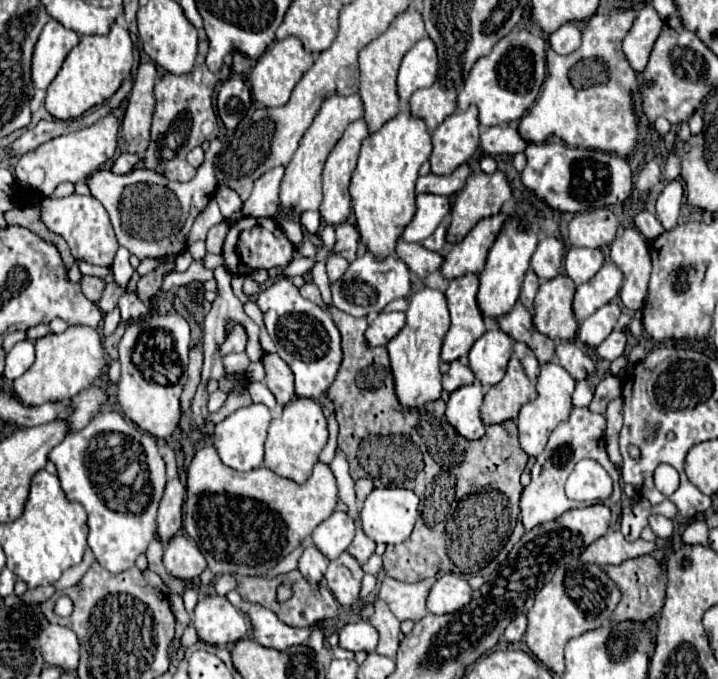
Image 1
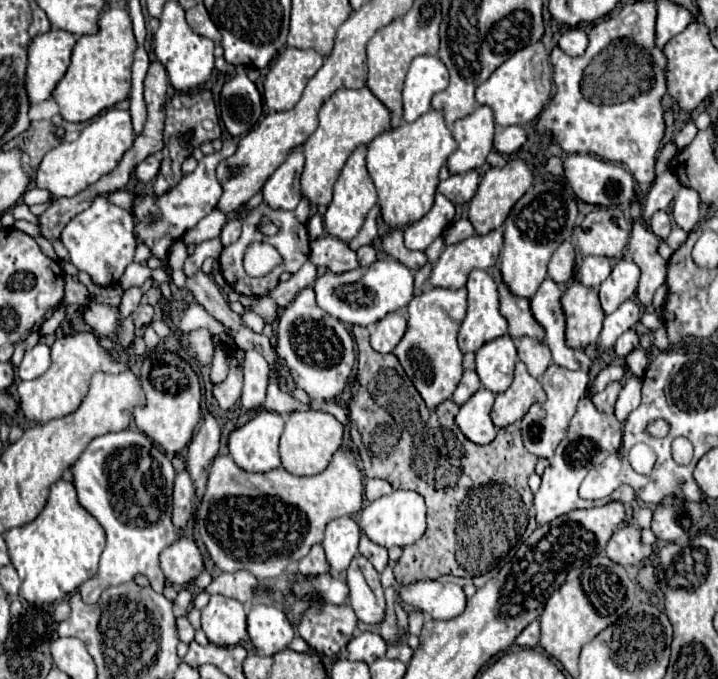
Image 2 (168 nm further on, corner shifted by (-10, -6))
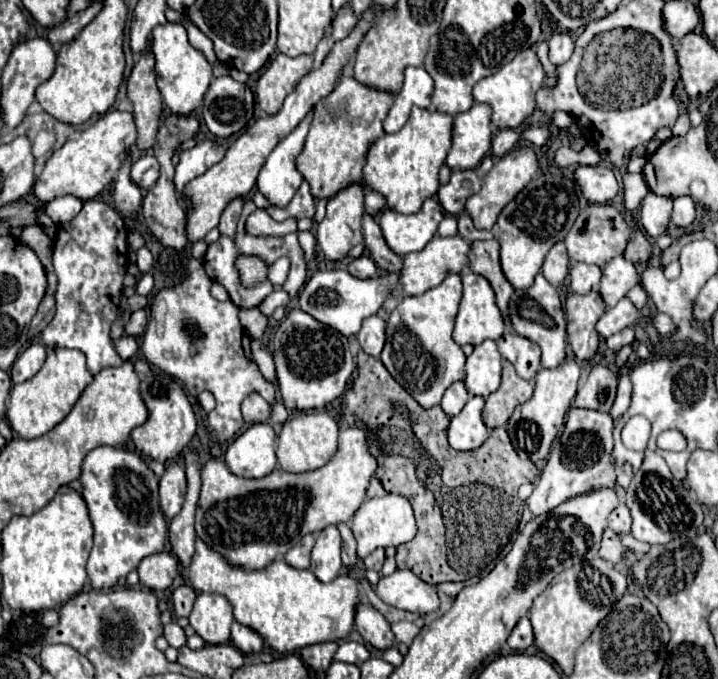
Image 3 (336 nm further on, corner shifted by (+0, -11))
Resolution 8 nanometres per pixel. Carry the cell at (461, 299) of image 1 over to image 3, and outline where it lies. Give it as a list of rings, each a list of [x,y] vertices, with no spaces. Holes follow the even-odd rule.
[[[464,271],[462,273],[462,283],[464,283],[464,297],[460,303],[460,311],[456,317],[456,327],[454,327],[454,341],[458,345],[480,345],[484,339],[500,339],[504,333],[504,319],[500,309],[496,307],[496,295],[492,291],[492,285],[488,279],[482,275],[476,275],[474,271]]]

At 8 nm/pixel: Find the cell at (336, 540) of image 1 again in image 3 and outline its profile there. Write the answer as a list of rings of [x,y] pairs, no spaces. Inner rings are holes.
[[[334,525],[318,533],[314,543],[314,559],[310,555],[310,569],[322,583],[330,583],[332,579],[338,577],[342,569],[340,549],[342,549],[342,539]]]

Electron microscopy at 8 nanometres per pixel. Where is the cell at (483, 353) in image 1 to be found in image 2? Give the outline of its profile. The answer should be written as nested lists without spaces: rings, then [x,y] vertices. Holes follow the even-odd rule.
[[[500,336],[484,344],[476,352],[476,372],[484,388],[494,394],[504,392],[512,382],[516,360],[516,346],[510,336]]]

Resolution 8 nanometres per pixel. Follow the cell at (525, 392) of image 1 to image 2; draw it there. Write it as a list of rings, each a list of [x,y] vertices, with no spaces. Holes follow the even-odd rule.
[[[522,362],[516,364],[514,382],[510,388],[496,396],[494,408],[492,408],[492,422],[498,428],[506,428],[518,420],[524,418],[526,410],[534,402],[544,402],[546,394],[540,382],[528,374],[526,366]]]

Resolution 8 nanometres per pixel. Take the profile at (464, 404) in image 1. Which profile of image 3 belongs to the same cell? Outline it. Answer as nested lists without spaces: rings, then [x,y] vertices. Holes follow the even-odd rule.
[[[470,397],[464,409],[450,419],[448,441],[458,451],[478,449],[488,439],[488,429],[482,421],[482,397]]]

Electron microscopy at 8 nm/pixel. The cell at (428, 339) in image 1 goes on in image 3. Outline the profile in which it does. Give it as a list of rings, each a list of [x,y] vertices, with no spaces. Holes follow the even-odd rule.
[[[458,273],[448,275],[440,285],[418,297],[404,297],[390,313],[386,323],[386,345],[382,363],[388,373],[424,407],[440,403],[444,391],[464,377],[466,355],[452,339],[458,303],[462,299],[462,279]]]

